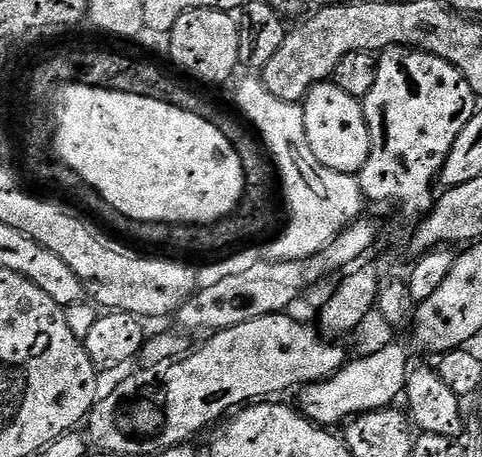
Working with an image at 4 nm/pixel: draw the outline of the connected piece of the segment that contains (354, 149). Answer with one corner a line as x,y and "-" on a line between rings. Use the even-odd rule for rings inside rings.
332,82
316,84
305,95
299,112
300,120
305,127
303,135
311,154
315,154
315,158
319,158
323,166
327,166
332,172
342,172
348,176
360,173
371,154
371,134
362,101
351,98
351,94
343,94
343,90
339,90
339,86

